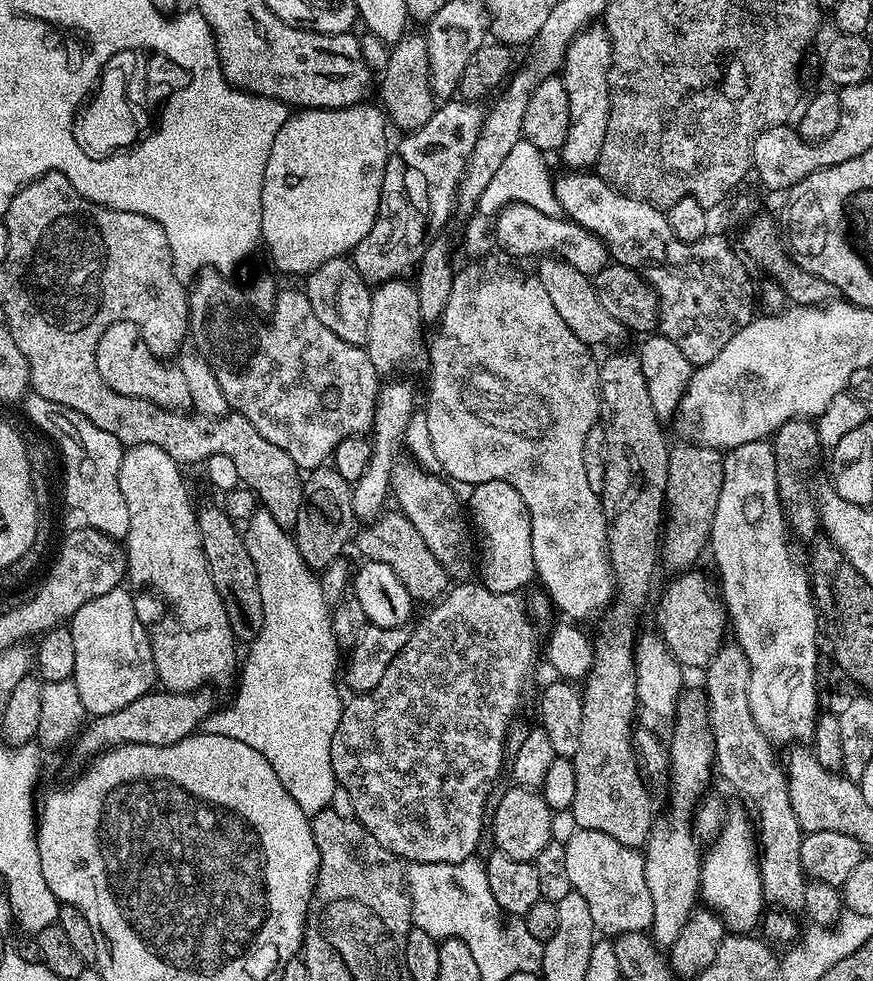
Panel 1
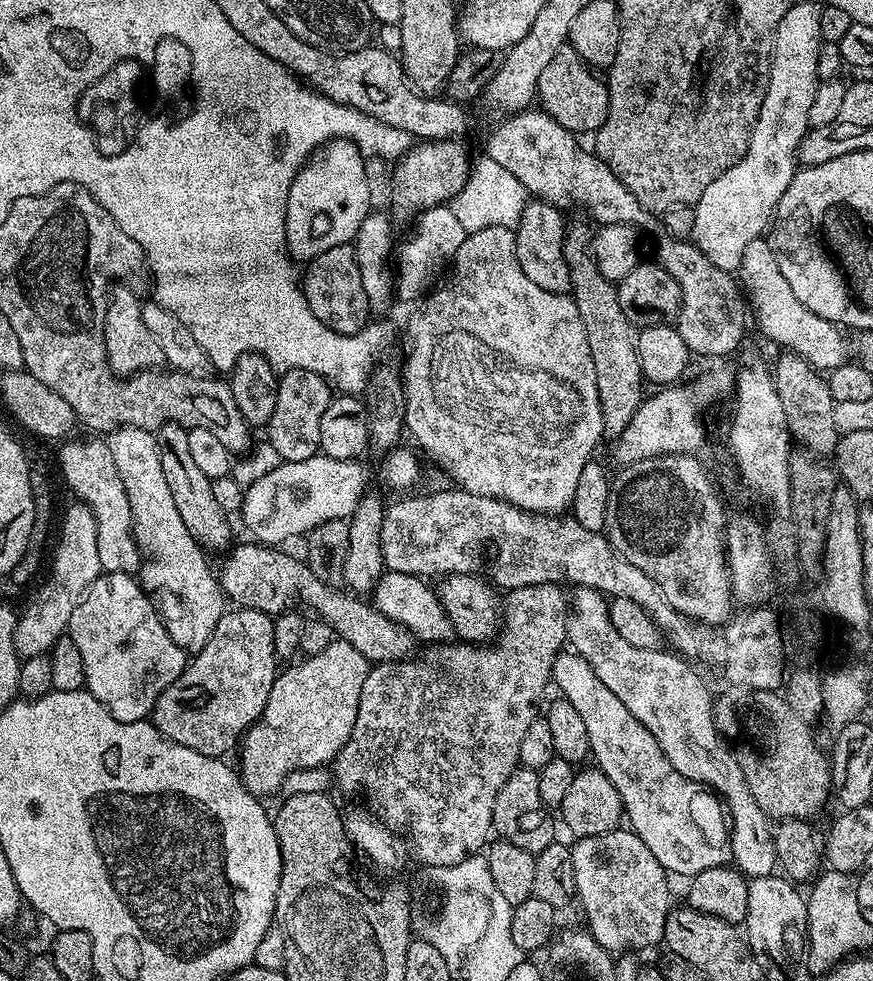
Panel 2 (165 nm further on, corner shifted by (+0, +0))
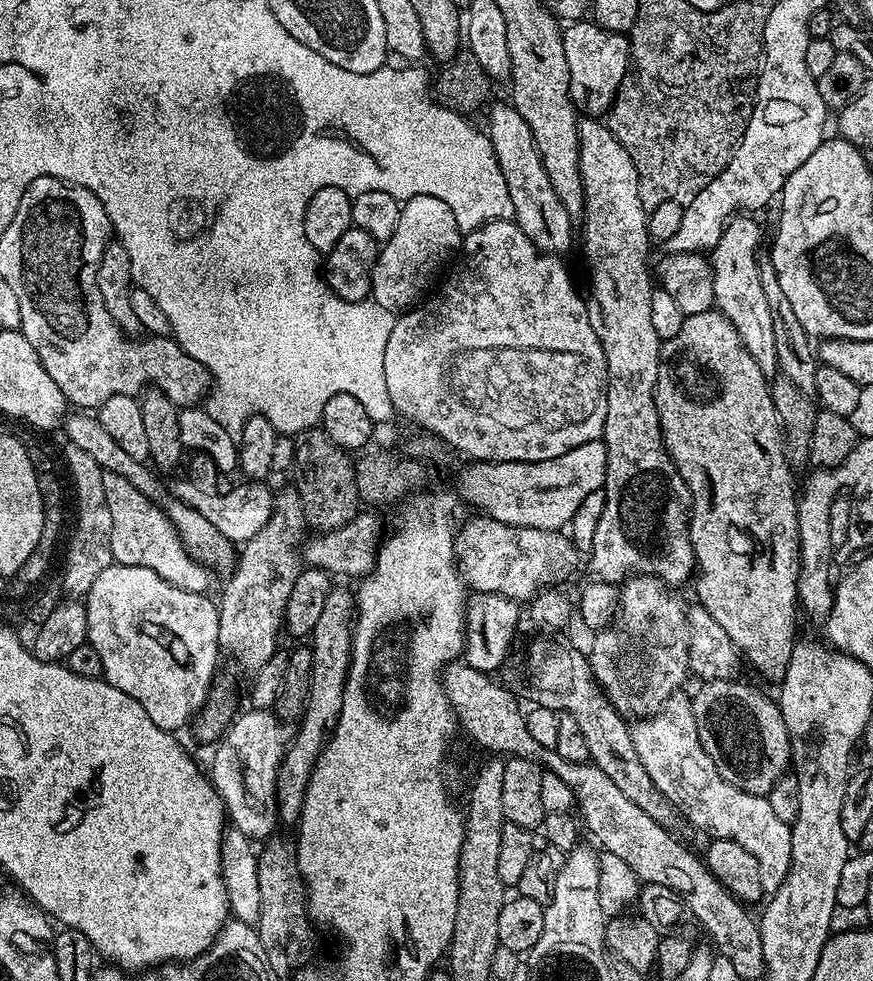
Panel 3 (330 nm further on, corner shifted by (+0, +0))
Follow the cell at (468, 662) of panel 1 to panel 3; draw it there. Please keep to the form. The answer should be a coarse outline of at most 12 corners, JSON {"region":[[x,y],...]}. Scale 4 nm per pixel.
{"region":[[580,120],[584,264],[606,354],[606,506],[613,586],[693,579],[690,497],[654,402],[638,170]]}

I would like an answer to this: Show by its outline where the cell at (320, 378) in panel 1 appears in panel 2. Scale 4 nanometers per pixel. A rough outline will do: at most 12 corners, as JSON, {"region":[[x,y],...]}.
{"region":[[307,368],[283,373],[266,440],[281,461],[320,452],[334,388]]}

